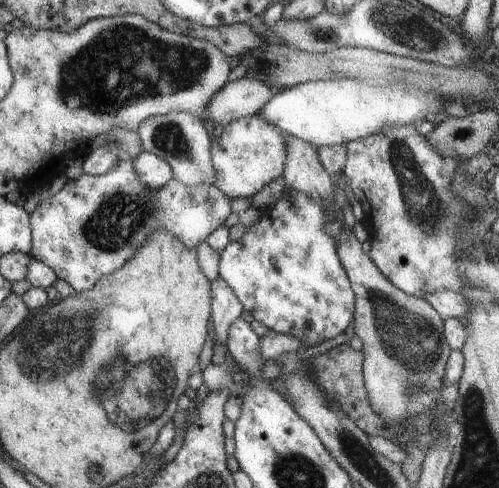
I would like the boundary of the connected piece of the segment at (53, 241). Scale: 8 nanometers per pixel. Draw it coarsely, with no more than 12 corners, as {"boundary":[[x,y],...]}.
{"boundary":[[121,158],[30,212],[29,256],[75,292],[154,230],[195,247],[231,210]]}

